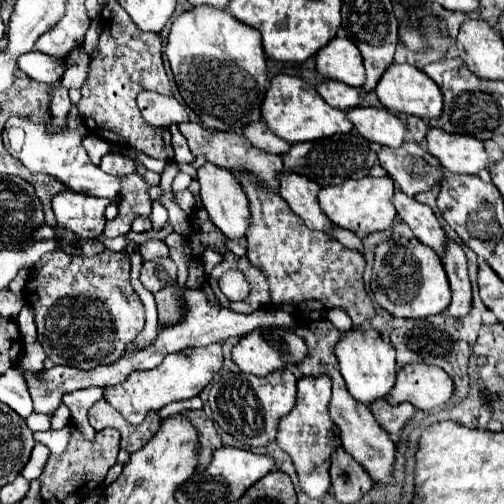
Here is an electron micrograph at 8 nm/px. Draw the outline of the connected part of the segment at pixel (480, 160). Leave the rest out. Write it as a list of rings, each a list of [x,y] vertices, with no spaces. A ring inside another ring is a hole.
[[[431,127],[425,137],[427,151],[439,159],[441,167],[451,173],[471,173],[477,175],[489,165],[489,157],[479,139],[447,133],[443,129]]]

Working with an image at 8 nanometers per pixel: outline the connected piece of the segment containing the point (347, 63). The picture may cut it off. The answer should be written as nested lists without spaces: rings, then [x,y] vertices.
[[[343,37],[331,39],[317,51],[317,71],[327,77],[359,89],[365,83],[365,67],[355,43]]]

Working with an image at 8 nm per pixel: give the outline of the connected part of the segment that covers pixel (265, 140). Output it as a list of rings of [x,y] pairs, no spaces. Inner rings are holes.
[[[257,121],[257,123],[249,123],[247,127],[243,127],[243,135],[249,139],[251,145],[267,151],[267,153],[287,153],[289,151],[289,143],[283,141],[281,137],[277,137],[273,131],[269,131],[269,127],[265,125],[265,121]]]

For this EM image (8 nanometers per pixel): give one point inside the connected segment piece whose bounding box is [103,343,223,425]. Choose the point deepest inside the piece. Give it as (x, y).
(182, 375)

